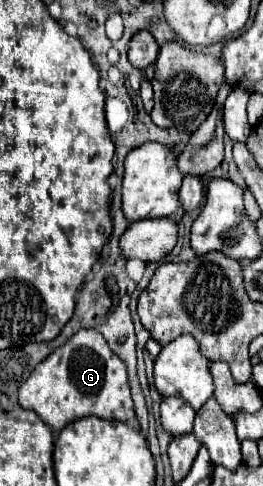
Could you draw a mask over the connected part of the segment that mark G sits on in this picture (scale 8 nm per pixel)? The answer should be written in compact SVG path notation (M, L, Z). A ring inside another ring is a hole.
M79 329L71 341L43 359L29 379L21 383L19 405L43 417L53 431L61 431L67 423L85 415L127 425L137 423L127 383L127 367L107 349L107 341L103 341L103 335L97 329Z

